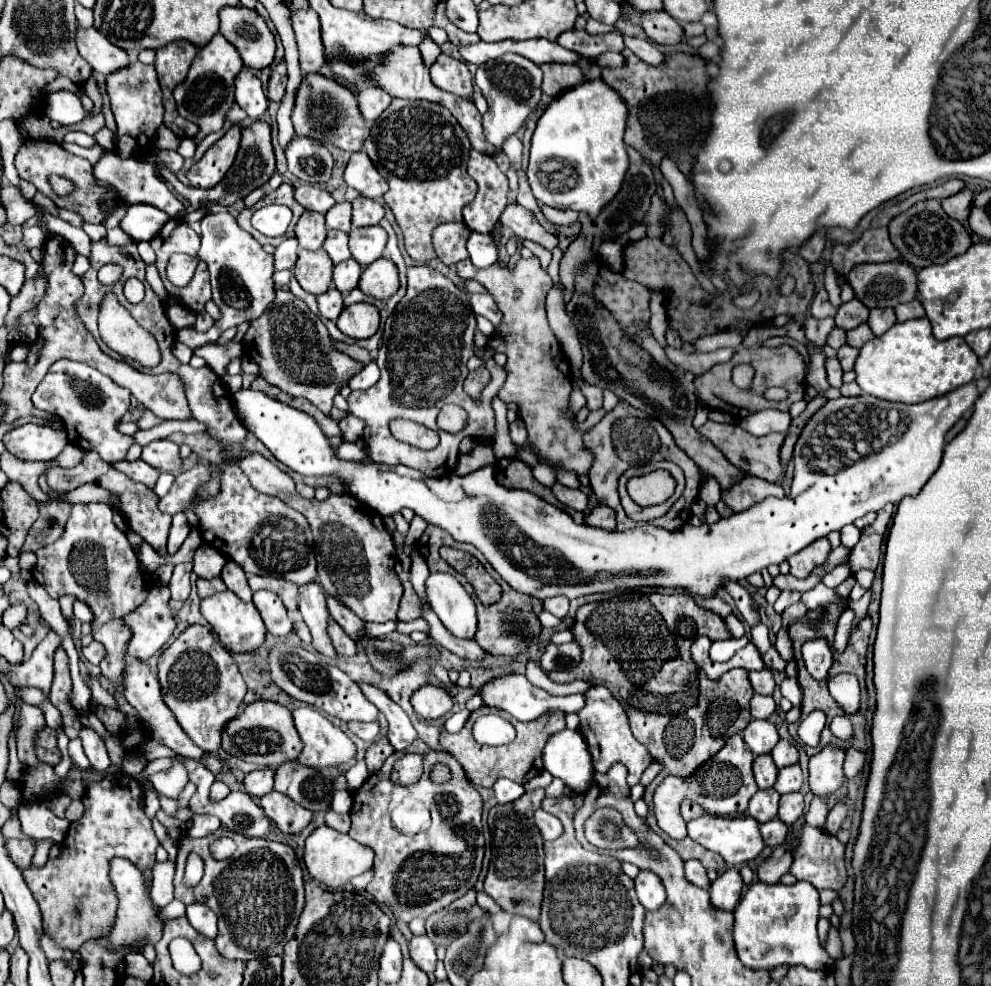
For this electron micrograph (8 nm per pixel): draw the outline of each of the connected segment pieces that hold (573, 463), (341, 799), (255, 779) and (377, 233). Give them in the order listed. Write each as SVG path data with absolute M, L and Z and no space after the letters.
M539 258L519 260L513 270L503 266L500 260L483 270L471 266L471 260L461 260L455 264L455 270L461 278L481 282L503 312L501 324L489 338L489 346L495 352L507 354L507 382L499 390L499 398L519 404L519 416L527 424L529 444L537 448L541 460L561 470L577 472L579 476L587 474L593 464L593 452L583 444L583 432L575 430L577 420L569 410L569 362L547 322L545 294L549 290L549 274L541 268Z
M338 790L333 794L332 809L337 813L349 813L352 806L352 796L347 790Z
M271 768L249 772L243 780L247 794L251 794L255 798L261 798L263 794L269 794L273 790L273 776L275 776L275 772Z
M381 226L355 228L349 232L351 254L361 266L369 266L377 258L381 258L385 244L387 244L387 232Z

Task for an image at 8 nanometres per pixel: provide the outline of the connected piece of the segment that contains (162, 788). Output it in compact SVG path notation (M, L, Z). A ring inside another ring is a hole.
M179 762L173 764L173 768L169 772L159 772L151 778L153 782L153 788L161 794L161 796L167 796L167 798L173 798L177 800L181 790L189 784L189 776L187 776L187 770L185 766L181 766Z

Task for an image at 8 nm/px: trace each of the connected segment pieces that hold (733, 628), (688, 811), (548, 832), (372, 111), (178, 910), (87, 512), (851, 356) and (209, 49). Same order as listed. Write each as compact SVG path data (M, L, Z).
M729 614L729 616L725 618L725 622L727 622L727 628L729 628L731 636L735 636L735 638L745 636L745 628L743 628L741 620L737 620L737 618L735 618L735 614Z
M684 800L682 802L680 811L681 815L687 822L703 815L712 815L702 809L698 804L690 802L689 800Z
M541 808L535 810L535 826L541 830L543 840L555 840L563 832L561 822L553 814L549 814L549 812L541 810Z
M367 86L359 92L359 110L367 122L373 122L391 104L391 96L379 86Z
M173 900L171 904L167 904L165 908L163 908L163 922L167 922L167 920L171 920L171 918L177 918L177 916L183 916L185 914L185 904L183 902L179 902L179 900Z
M73 504L65 532L53 544L37 550L37 566L31 574L51 598L71 594L91 606L95 614L93 636L107 648L107 658L101 660L99 668L101 674L117 688L125 666L123 648L131 636L131 632L123 626L123 616L133 612L147 598L149 584L137 572L137 556L129 546L125 532L111 520L111 506Z
M843 344L843 346L837 350L837 358L839 358L841 368L843 368L845 372L853 368L853 362L855 362L857 354L859 354L859 350L853 348L853 346L849 346L849 344Z
M215 34L213 40L197 52L187 78L173 90L179 114L199 126L199 134L195 134L193 138L195 144L199 144L207 134L221 130L227 112L235 104L233 82L241 68L243 68L243 60L235 50L235 46L229 44L221 34Z

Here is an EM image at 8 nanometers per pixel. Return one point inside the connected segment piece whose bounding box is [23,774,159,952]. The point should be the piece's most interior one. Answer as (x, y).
(74, 892)

